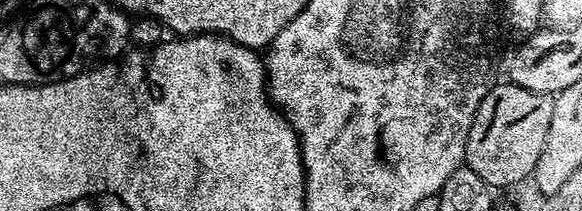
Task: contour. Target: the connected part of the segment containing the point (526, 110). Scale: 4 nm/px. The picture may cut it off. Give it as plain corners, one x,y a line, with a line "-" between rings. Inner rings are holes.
509,80
493,85
488,95
478,104
478,112
474,116
474,124
470,124
470,136
466,140
464,160
467,169
478,172
487,186
519,187
521,182
531,179
534,168
538,164
538,156
542,156
542,148
546,148
546,132
550,132
550,116
552,115
552,98
546,94
527,91

